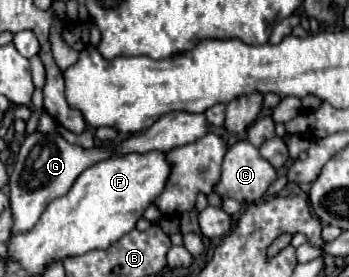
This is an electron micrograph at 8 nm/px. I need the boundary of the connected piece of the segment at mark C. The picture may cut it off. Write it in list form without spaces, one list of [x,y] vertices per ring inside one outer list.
[[[238,141],[224,155],[222,179],[216,185],[216,193],[240,203],[254,203],[264,197],[274,179],[276,171],[260,151],[250,141]]]

